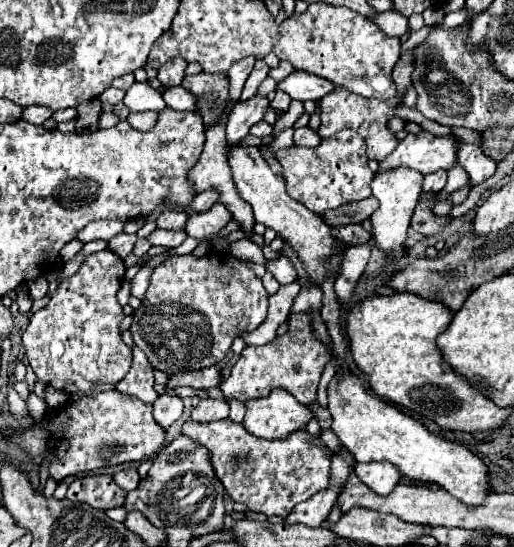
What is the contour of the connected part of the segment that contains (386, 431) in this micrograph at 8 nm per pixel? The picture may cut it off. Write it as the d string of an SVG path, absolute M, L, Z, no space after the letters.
M344 372L344 374L334 374L334 378L328 384L328 410L332 414L332 430L334 434L340 438L340 442L350 450L350 454L354 454L356 462L370 462L370 460L388 460L392 464L398 466L398 470L410 478L410 480L418 480L418 482L434 482L438 486L442 486L444 490L448 490L452 496L460 498L466 504L474 504L478 506L482 502L482 498L488 492L488 470L484 466L484 462L474 456L470 450L466 450L462 444L456 442L448 442L432 432L428 432L418 420L402 414L398 408L394 408L392 402L372 394L366 390L364 380L352 372Z

